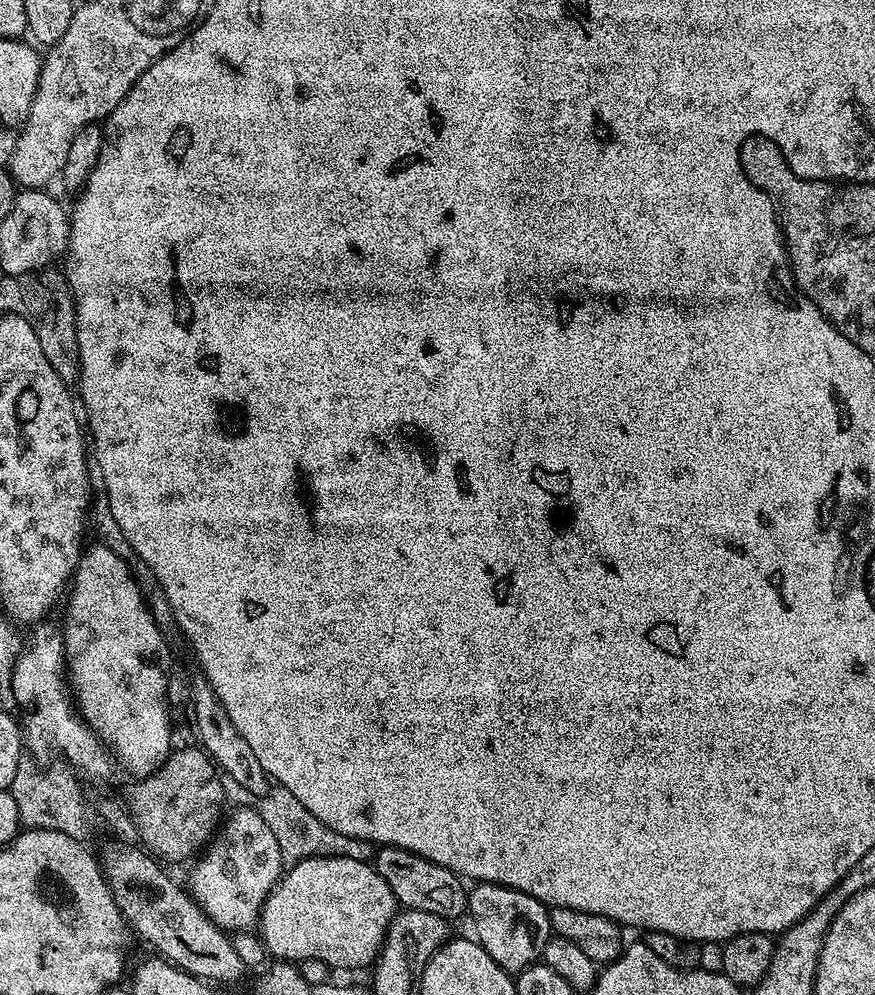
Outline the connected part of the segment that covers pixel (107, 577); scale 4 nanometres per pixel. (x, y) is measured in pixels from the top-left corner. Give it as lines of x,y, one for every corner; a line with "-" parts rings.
89,543
85,547
80,562
76,565
74,579
70,584
70,592
71,588
72,597
68,600
68,613
64,616
64,624
62,623
62,635
64,637
66,674
70,679
71,691
74,693
74,703
80,715
84,717
85,724
100,737
109,753
118,761
119,767
121,764
126,771
133,772
133,777
136,778
149,776
151,772
156,772
164,765
164,759
174,748
172,720
168,717
168,644
164,641
164,636
160,633
160,628
156,625
156,620
152,617
152,612
148,609
148,604
144,601
144,596
140,593
140,588
136,585
136,580
132,577
127,562
110,545

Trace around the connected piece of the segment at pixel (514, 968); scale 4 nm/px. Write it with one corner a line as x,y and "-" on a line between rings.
477,883
476,888
467,893
467,911
472,912
472,920
476,923
475,939
484,947
486,954
498,962
509,974
521,972
523,968
528,968
531,964
537,963
543,957
546,942
554,935
552,923
548,917
549,909
541,900
534,898
530,894
522,894
522,890
507,888
501,884

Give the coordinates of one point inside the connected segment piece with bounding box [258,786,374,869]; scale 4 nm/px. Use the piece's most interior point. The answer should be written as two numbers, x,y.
300,836

